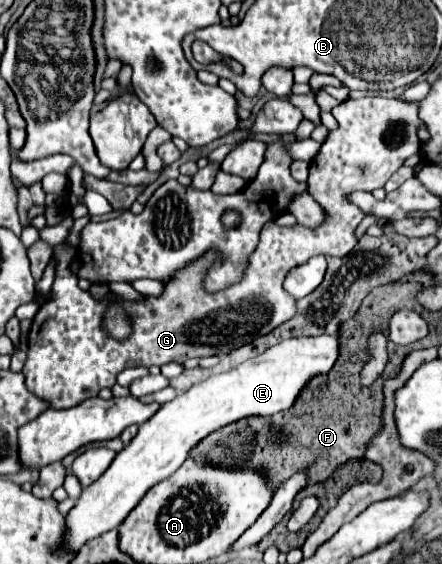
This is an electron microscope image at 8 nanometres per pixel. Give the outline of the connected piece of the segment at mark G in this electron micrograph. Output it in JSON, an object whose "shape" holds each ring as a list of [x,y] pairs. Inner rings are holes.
{"shape":[[[373,95],[347,99],[331,113],[339,127],[329,131],[325,143],[311,161],[307,179],[307,191],[323,205],[327,221],[315,229],[303,225],[279,227],[275,221],[267,221],[241,281],[227,289],[215,293],[203,289],[207,269],[219,257],[219,251],[211,249],[165,281],[159,297],[145,295],[141,301],[129,301],[109,291],[99,301],[89,291],[79,289],[77,277],[71,273],[69,265],[77,251],[58,244],[55,255],[59,263],[51,289],[53,297],[39,309],[29,331],[29,351],[23,367],[27,389],[39,399],[49,401],[53,409],[69,409],[85,399],[97,397],[105,387],[111,389],[117,373],[125,367],[151,367],[169,361],[183,363],[191,357],[223,355],[251,343],[255,337],[271,333],[271,329],[283,325],[283,321],[289,321],[295,315],[297,301],[283,289],[287,273],[315,255],[339,257],[351,253],[357,245],[355,229],[365,213],[357,205],[351,205],[347,197],[355,191],[383,188],[405,159],[421,149],[417,131],[425,123],[419,119],[417,103],[409,103],[401,97],[385,99]],[[113,303],[121,305],[132,320],[133,333],[123,341],[115,341],[103,333],[103,317]]]}

